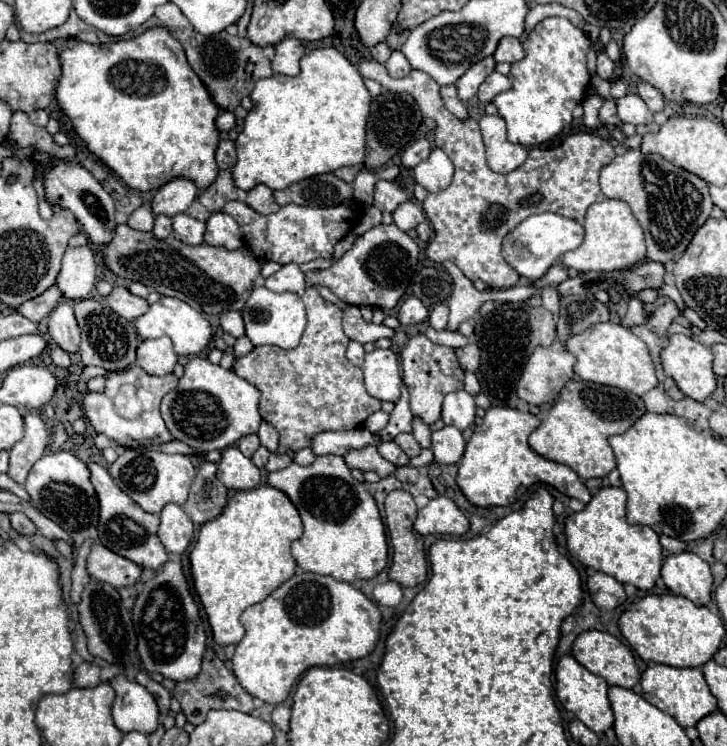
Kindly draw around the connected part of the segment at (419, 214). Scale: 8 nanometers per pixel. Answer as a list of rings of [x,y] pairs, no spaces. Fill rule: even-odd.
[[[406,201],[392,213],[392,217],[394,217],[394,223],[398,225],[398,229],[410,231],[410,229],[416,229],[426,219],[426,213],[420,205]]]

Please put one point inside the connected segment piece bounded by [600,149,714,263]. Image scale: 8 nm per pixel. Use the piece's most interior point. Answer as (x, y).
(671, 204)

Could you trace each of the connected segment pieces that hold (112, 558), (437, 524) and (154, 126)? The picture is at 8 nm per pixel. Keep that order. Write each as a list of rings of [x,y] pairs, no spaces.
[[[100,543],[92,545],[86,567],[94,579],[102,583],[110,583],[114,587],[132,587],[140,581],[140,575],[142,575],[140,565],[112,553]]]
[[[436,497],[418,511],[414,529],[420,535],[464,535],[470,523],[450,497]]]
[[[150,27],[144,33],[108,45],[90,45],[76,41],[60,53],[62,79],[56,87],[60,109],[70,117],[80,139],[98,155],[122,181],[138,191],[152,191],[172,181],[174,177],[188,177],[204,191],[218,175],[216,145],[220,135],[216,129],[218,105],[208,97],[208,89],[186,61],[182,45],[170,35],[166,27]]]

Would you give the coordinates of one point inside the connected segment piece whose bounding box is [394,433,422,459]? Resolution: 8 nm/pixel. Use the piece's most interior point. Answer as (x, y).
(405, 440)

